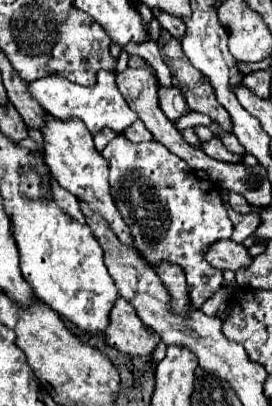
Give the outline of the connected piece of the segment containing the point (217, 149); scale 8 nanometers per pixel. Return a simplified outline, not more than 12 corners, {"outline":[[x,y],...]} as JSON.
{"outline":[[217,136],[201,142],[207,156],[223,162],[239,162],[241,156],[227,152]]}

